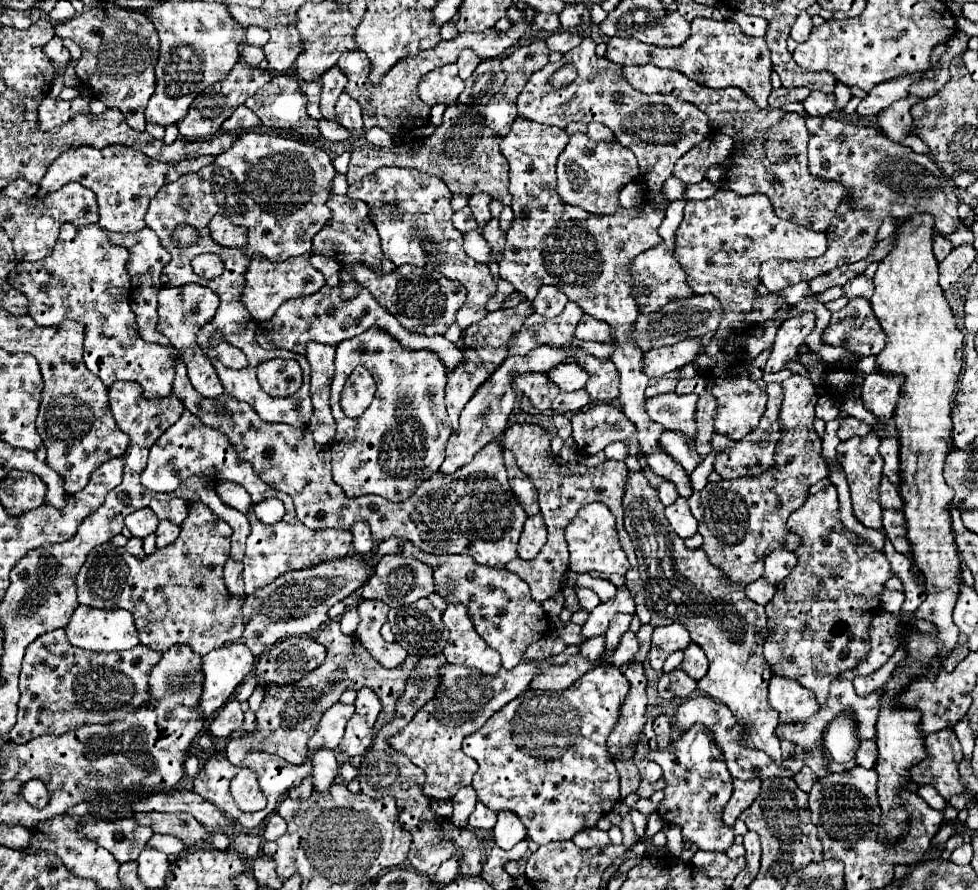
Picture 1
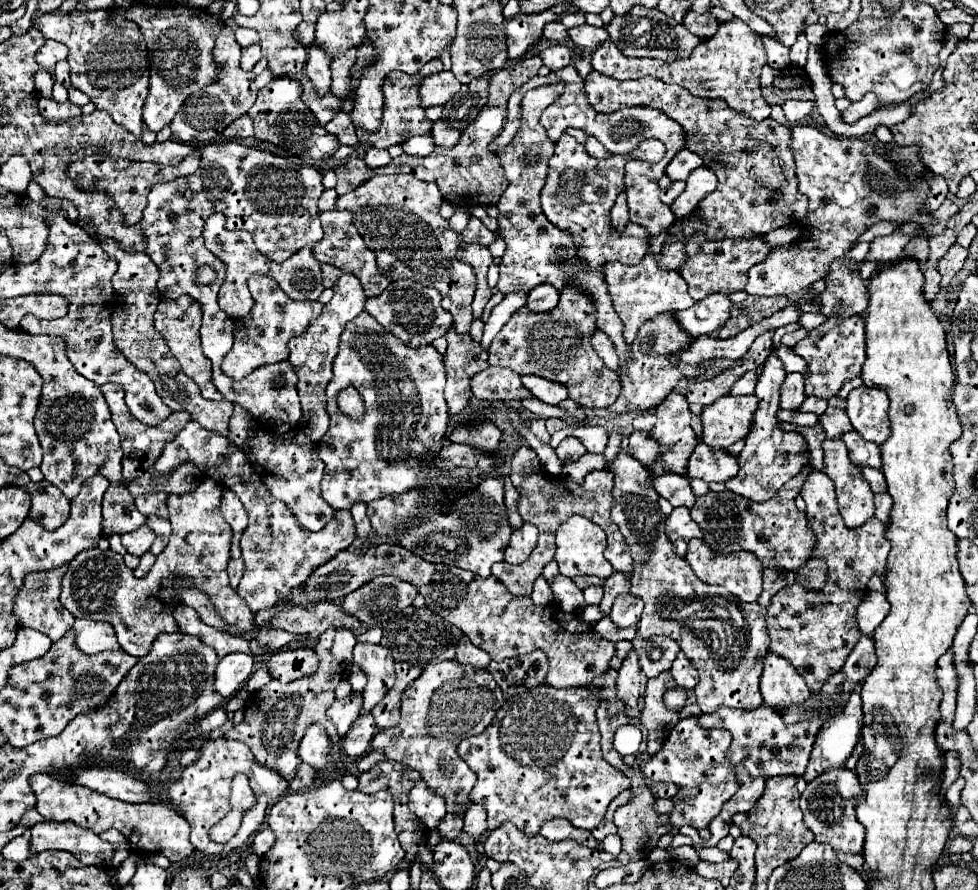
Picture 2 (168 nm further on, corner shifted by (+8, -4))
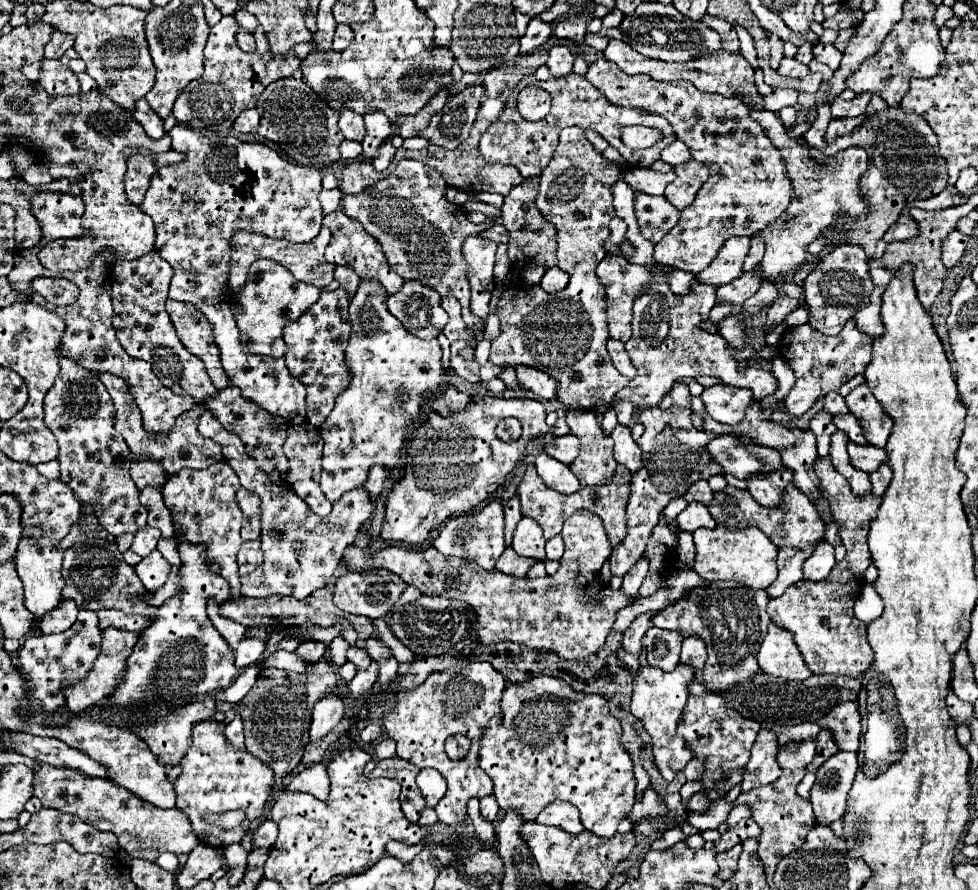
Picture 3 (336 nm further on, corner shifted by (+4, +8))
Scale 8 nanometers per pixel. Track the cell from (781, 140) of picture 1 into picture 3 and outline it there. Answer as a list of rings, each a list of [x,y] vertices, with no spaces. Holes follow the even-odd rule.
[[[606,59],[594,61],[588,67],[586,79],[600,93],[604,93],[604,97],[612,105],[638,107],[638,109],[646,109],[646,111],[664,115],[672,123],[676,137],[688,145],[694,159],[700,163],[706,163],[710,167],[710,177],[698,191],[694,203],[680,211],[678,223],[654,245],[654,261],[656,263],[680,267],[680,269],[696,275],[698,271],[702,271],[704,267],[708,267],[712,263],[712,259],[716,257],[716,251],[722,247],[722,243],[728,237],[732,237],[732,235],[752,237],[756,231],[766,229],[772,221],[776,221],[788,209],[794,191],[792,191],[792,183],[788,179],[780,149],[772,145],[766,131],[750,117],[748,107],[744,103],[738,103],[740,99],[728,99],[728,97],[722,97],[716,93],[702,93],[696,87],[692,87],[692,83],[684,83],[684,81],[674,85],[674,83],[656,81],[648,75],[624,75],[624,71],[620,71],[616,67],[616,63],[606,61]]]

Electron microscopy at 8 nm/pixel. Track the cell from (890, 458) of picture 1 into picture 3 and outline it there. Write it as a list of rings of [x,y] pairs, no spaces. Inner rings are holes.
[[[852,413],[836,415],[832,421],[836,423],[836,427],[838,427],[840,431],[844,431],[844,433],[850,437],[850,441],[854,441],[856,445],[868,445],[866,437],[864,437],[864,433],[862,433],[862,429],[860,429],[860,423],[854,419]]]

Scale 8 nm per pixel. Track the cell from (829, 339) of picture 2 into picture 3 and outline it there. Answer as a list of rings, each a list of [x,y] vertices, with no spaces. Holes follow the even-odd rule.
[[[848,319],[848,323],[842,327],[842,331],[836,337],[826,337],[824,333],[816,331],[806,323],[786,329],[786,333],[780,339],[778,353],[790,363],[796,375],[796,385],[792,387],[790,395],[784,399],[784,407],[790,415],[800,417],[812,407],[812,403],[818,397],[830,391],[838,391],[854,375],[864,373],[864,367],[872,359],[872,341],[868,339],[866,333],[862,333],[856,327],[854,319]]]

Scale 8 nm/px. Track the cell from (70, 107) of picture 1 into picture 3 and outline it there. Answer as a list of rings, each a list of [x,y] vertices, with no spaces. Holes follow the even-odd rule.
[[[42,59],[42,73],[38,81],[46,89],[46,93],[52,97],[80,93],[76,75],[56,59]]]

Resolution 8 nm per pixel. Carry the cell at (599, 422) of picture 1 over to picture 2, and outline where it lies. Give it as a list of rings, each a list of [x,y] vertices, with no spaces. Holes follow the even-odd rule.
[[[566,437],[558,447],[556,447],[556,455],[562,461],[562,465],[574,463],[578,461],[582,455],[586,453],[586,447],[576,439],[576,437]]]

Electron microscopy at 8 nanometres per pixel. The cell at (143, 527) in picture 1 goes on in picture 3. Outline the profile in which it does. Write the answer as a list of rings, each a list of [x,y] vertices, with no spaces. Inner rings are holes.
[[[142,527],[140,531],[134,533],[134,543],[132,543],[132,551],[138,553],[140,557],[150,555],[150,551],[156,549],[156,543],[160,539],[160,531],[156,531],[156,527]]]

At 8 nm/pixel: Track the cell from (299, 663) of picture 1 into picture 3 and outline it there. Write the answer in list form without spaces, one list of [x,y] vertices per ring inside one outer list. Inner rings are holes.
[[[304,641],[298,645],[298,649],[294,651],[298,657],[302,657],[308,663],[314,663],[318,659],[322,659],[326,655],[326,645],[320,641]]]

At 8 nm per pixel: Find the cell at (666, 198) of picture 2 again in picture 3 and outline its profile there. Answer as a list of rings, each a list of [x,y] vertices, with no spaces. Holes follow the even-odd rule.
[[[628,169],[624,173],[624,179],[628,185],[632,185],[634,191],[644,191],[648,195],[664,195],[664,189],[668,183],[676,179],[674,171],[658,173],[658,171],[644,171],[644,169]]]

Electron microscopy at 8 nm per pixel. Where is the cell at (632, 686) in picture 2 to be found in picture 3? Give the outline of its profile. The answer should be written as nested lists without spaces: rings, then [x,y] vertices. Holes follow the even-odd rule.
[[[644,613],[644,615],[636,617],[634,623],[626,629],[624,641],[622,641],[622,647],[624,647],[626,653],[630,653],[630,655],[634,655],[634,657],[640,657],[640,653],[642,653],[642,637],[644,637],[644,633],[646,633],[648,627],[650,627],[652,615],[654,615],[654,613]]]

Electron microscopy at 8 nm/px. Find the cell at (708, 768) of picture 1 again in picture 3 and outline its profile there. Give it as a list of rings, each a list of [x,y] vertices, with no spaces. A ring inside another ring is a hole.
[[[694,679],[688,695],[688,703],[684,707],[682,719],[678,723],[678,735],[684,737],[686,747],[690,749],[692,757],[704,759],[704,775],[700,779],[702,789],[694,793],[688,799],[688,811],[706,813],[712,799],[706,795],[706,791],[730,791],[734,785],[742,781],[746,763],[750,759],[750,747],[760,731],[760,723],[752,719],[744,719],[740,713],[730,709],[726,705],[726,699],[722,695],[716,695],[708,691],[706,687],[700,687],[700,681]]]

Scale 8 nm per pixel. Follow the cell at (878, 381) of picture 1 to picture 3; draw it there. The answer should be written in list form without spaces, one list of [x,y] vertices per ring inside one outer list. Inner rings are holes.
[[[864,383],[860,387],[854,387],[846,395],[846,405],[850,407],[850,413],[854,413],[860,421],[868,443],[874,447],[884,447],[894,427],[894,419],[890,419],[890,415],[884,411],[882,403],[878,403],[878,399],[872,395],[868,385]]]

